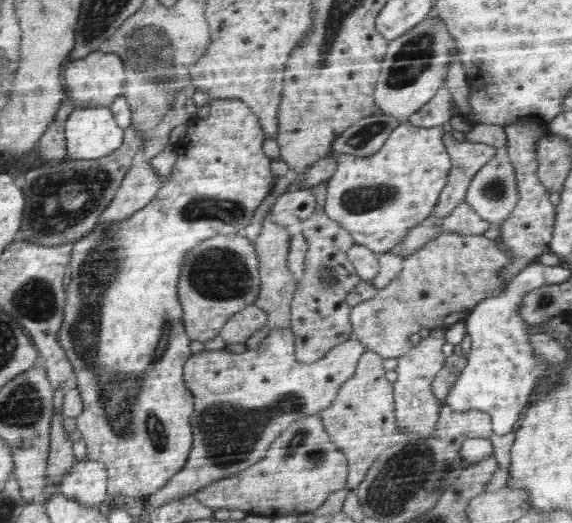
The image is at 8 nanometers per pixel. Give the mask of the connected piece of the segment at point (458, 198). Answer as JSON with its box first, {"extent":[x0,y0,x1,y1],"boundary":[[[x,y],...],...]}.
{"extent":[432,131,498,227],"boundary":[[[446,131],[444,136],[445,147],[448,147],[452,156],[452,169],[448,175],[448,185],[444,187],[440,202],[436,203],[432,215],[435,216],[436,227],[442,227],[445,216],[449,216],[451,210],[456,209],[468,195],[468,187],[472,185],[472,179],[477,171],[483,169],[493,156],[498,152],[495,147],[485,143],[471,143],[453,139]]]}

